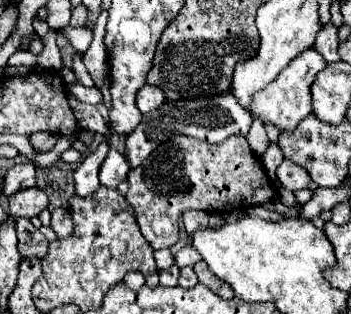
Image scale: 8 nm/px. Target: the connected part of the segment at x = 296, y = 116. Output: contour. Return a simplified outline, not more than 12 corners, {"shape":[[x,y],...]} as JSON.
{"shape":[[304,51],[248,113],[280,133],[312,111],[310,85],[326,63]]}

